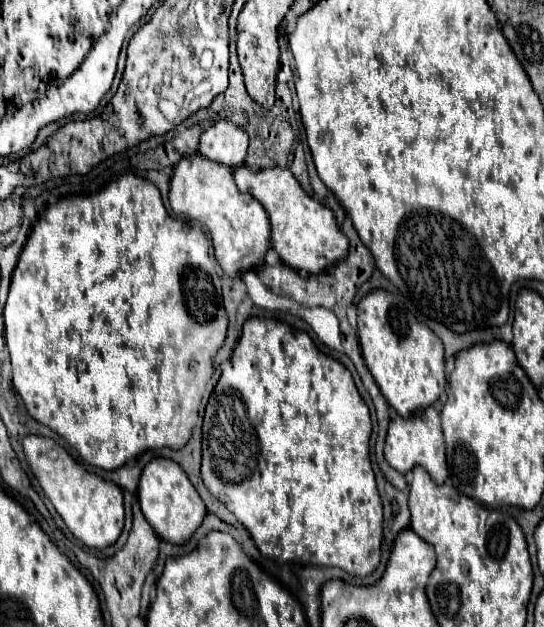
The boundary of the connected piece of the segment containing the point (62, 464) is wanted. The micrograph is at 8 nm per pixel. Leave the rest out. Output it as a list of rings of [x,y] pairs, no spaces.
[[[39,435],[23,437],[23,451],[29,469],[37,477],[45,497],[53,503],[69,531],[83,541],[87,547],[109,547],[117,541],[123,529],[125,511],[123,511],[123,491],[103,477],[89,473],[79,465],[59,443]]]

